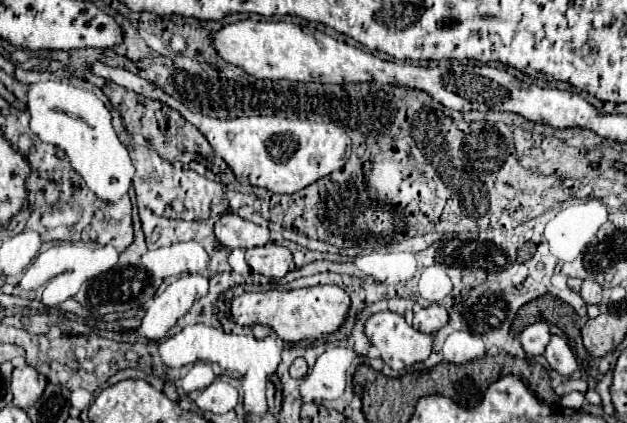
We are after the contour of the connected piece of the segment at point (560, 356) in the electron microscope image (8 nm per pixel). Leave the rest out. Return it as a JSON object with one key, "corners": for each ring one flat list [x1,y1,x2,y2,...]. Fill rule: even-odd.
{"corners":[[553,335,547,349,545,349,545,359,551,369,555,369,559,375,571,375,577,371,577,361,573,351,569,349,567,341,563,337]]}

